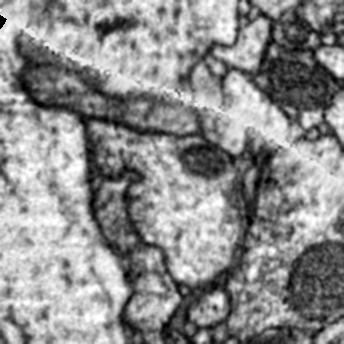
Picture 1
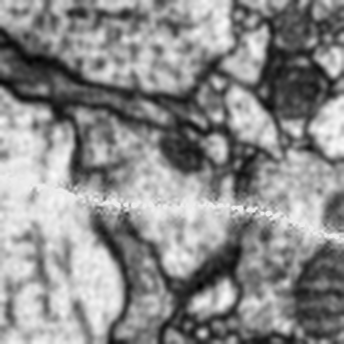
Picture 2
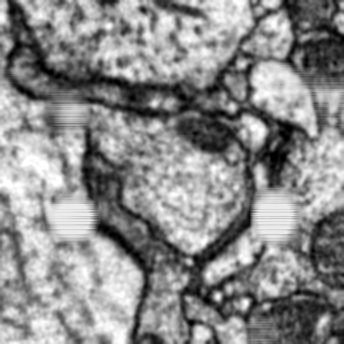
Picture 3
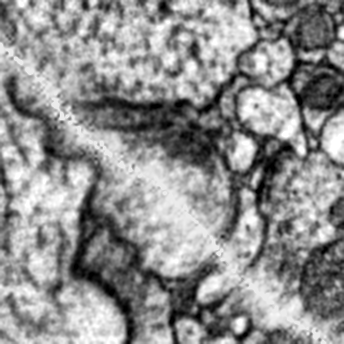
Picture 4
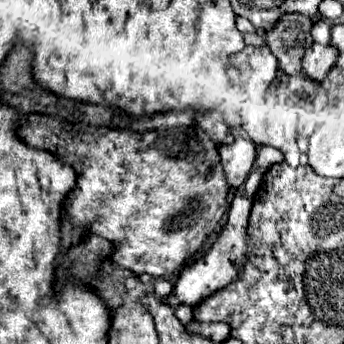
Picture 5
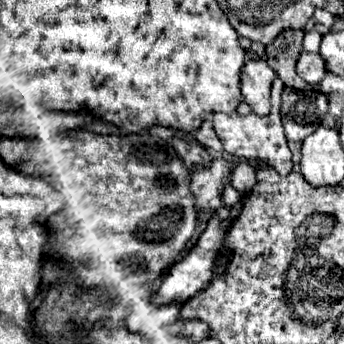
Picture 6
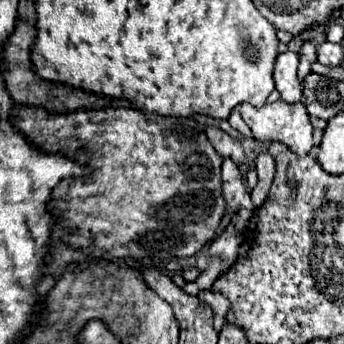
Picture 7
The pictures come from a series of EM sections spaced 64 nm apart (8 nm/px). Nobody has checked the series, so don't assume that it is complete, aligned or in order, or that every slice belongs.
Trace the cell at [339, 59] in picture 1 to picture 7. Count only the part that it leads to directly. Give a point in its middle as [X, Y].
[331, 55]

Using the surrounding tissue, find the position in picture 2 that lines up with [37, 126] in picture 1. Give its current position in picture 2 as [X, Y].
[28, 118]

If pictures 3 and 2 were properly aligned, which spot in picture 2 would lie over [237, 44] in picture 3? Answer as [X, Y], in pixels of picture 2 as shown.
[215, 64]

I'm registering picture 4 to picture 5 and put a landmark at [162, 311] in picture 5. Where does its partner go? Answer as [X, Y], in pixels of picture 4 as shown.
[180, 316]

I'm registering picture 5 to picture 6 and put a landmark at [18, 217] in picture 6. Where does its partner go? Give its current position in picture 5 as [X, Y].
[25, 197]

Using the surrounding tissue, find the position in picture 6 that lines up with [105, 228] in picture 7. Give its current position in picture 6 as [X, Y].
[86, 260]

